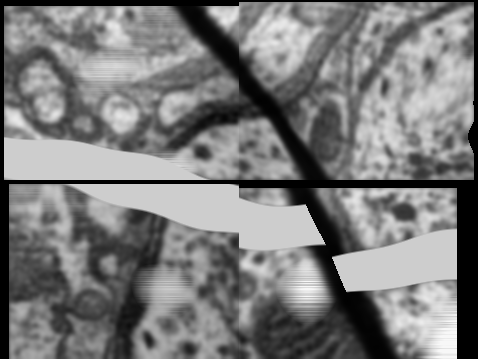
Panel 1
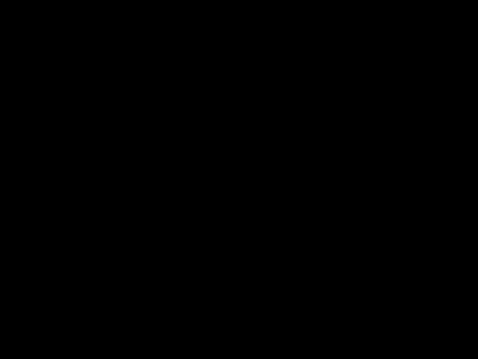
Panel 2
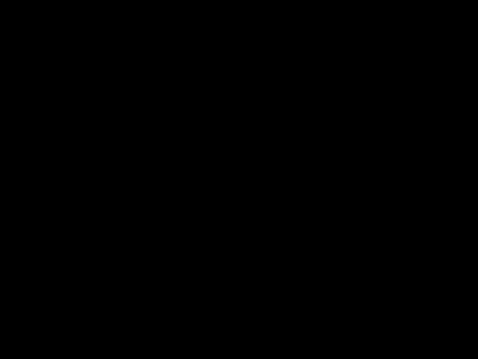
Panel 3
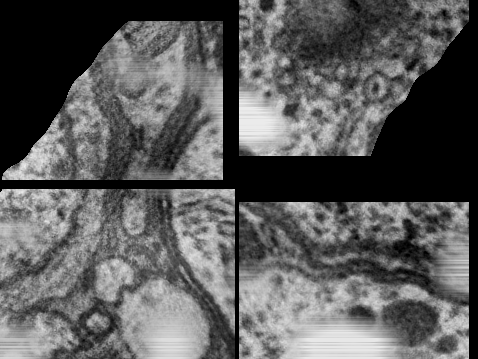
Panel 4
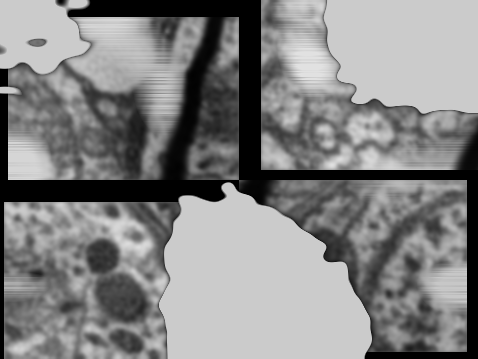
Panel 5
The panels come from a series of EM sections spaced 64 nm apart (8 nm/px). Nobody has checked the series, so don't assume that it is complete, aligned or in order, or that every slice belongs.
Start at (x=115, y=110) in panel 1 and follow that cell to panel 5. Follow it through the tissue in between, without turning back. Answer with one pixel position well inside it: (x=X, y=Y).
(x=370, y=126)

